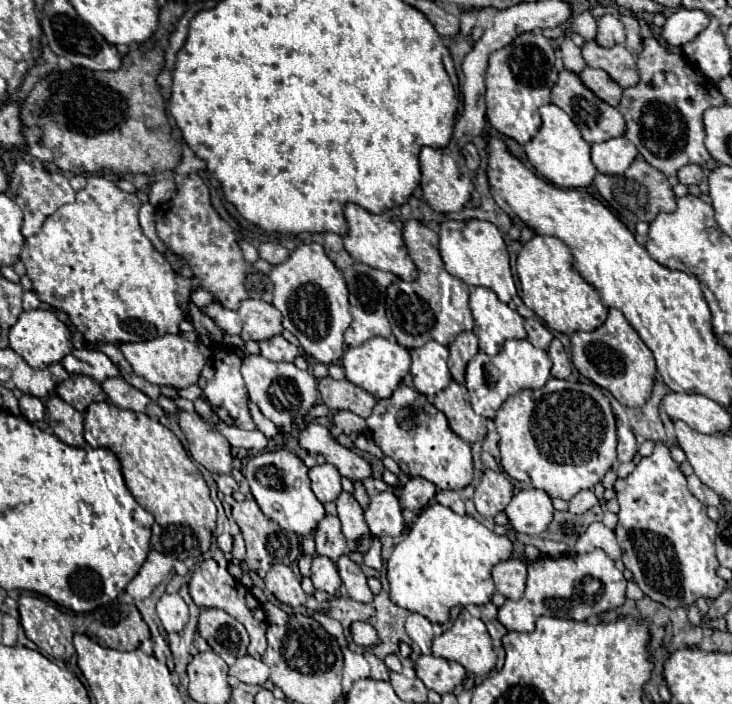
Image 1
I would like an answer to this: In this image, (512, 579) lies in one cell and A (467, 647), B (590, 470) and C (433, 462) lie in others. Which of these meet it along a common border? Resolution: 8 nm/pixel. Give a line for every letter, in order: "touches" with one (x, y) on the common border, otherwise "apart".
A: apart
B: apart
C: apart

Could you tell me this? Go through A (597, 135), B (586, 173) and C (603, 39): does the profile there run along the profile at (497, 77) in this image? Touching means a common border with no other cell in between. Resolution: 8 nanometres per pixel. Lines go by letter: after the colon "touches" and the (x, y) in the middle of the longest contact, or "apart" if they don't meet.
A: touches (553, 86)
B: touches (541, 122)
C: apart

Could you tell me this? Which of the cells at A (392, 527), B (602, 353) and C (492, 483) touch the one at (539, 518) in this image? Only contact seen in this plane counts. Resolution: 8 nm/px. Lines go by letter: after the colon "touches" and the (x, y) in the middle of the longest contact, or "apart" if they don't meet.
A: apart
B: apart
C: touches (509, 501)

